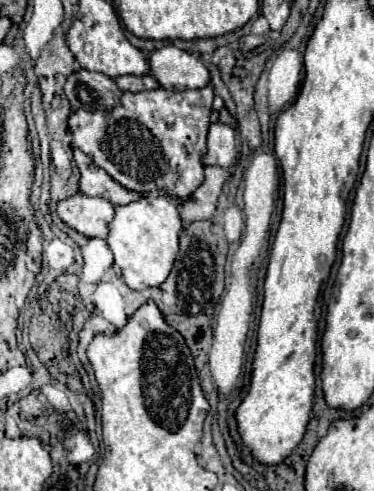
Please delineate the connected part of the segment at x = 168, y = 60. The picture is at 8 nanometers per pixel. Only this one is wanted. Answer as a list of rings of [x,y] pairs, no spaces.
[[[172,44],[150,52],[148,64],[150,64],[150,74],[166,90],[180,92],[186,88],[204,88],[210,80],[208,70],[200,58]]]

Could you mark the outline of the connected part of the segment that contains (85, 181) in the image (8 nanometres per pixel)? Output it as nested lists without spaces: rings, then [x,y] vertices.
[[[72,148],[74,152],[74,162],[80,170],[80,180],[78,180],[78,190],[86,196],[98,196],[98,198],[106,198],[112,204],[130,204],[146,194],[136,194],[136,192],[128,192],[126,188],[122,188],[118,182],[114,182],[106,170],[94,166],[92,158],[86,156],[82,150]]]

